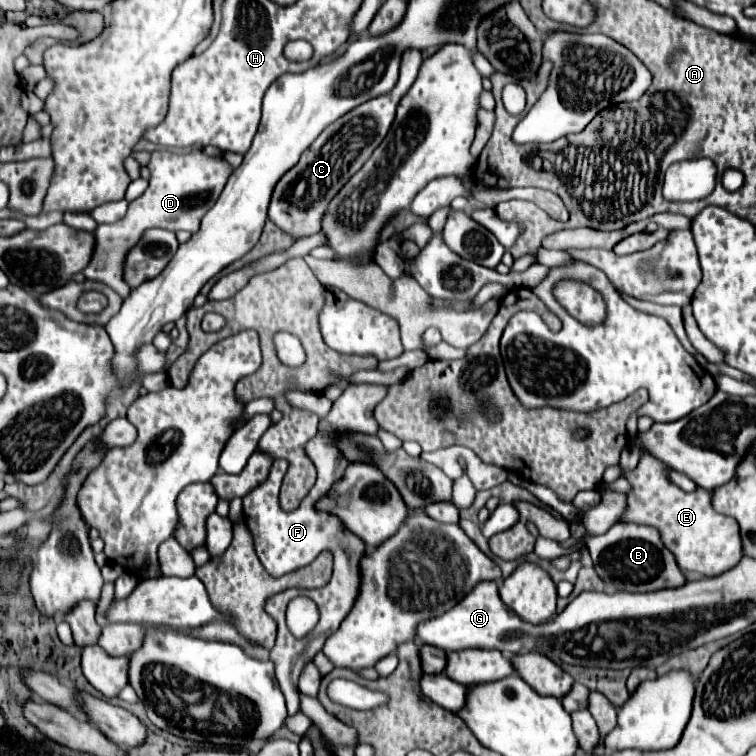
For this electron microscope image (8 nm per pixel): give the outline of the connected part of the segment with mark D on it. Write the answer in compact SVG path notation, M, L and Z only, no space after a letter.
M166 150L152 152L148 170L152 174L150 186L140 198L130 202L128 214L114 224L100 224L96 228L94 256L84 270L84 276L88 280L106 284L108 288L116 290L122 296L122 300L128 298L130 294L130 288L122 278L124 254L128 254L128 250L140 240L144 230L164 228L170 232L178 232L178 230L196 232L200 228L202 216L216 204L216 198L220 196L226 180L232 174L232 166L222 156L208 156L198 150L192 150L188 154L172 154Z

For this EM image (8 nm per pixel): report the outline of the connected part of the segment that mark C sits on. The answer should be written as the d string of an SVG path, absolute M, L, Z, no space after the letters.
M412 48L404 50L400 60L400 78L398 84L392 88L392 92L372 98L362 106L356 106L336 122L332 122L314 140L314 144L302 154L300 162L280 178L272 194L268 216L276 226L280 226L282 232L298 240L316 234L320 230L320 218L324 216L324 210L328 208L332 194L340 192L340 186L344 186L344 182L348 182L348 178L352 178L356 170L360 170L360 166L370 158L376 146L384 140L396 116L396 106L400 98L406 94L406 90L414 84L420 64L422 64L420 50L412 50Z

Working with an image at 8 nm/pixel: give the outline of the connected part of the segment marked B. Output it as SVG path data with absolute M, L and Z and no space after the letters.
M614 524L606 534L588 538L588 552L592 556L598 576L604 580L606 592L654 592L662 588L678 588L686 582L672 552L660 542L660 534L642 524Z

